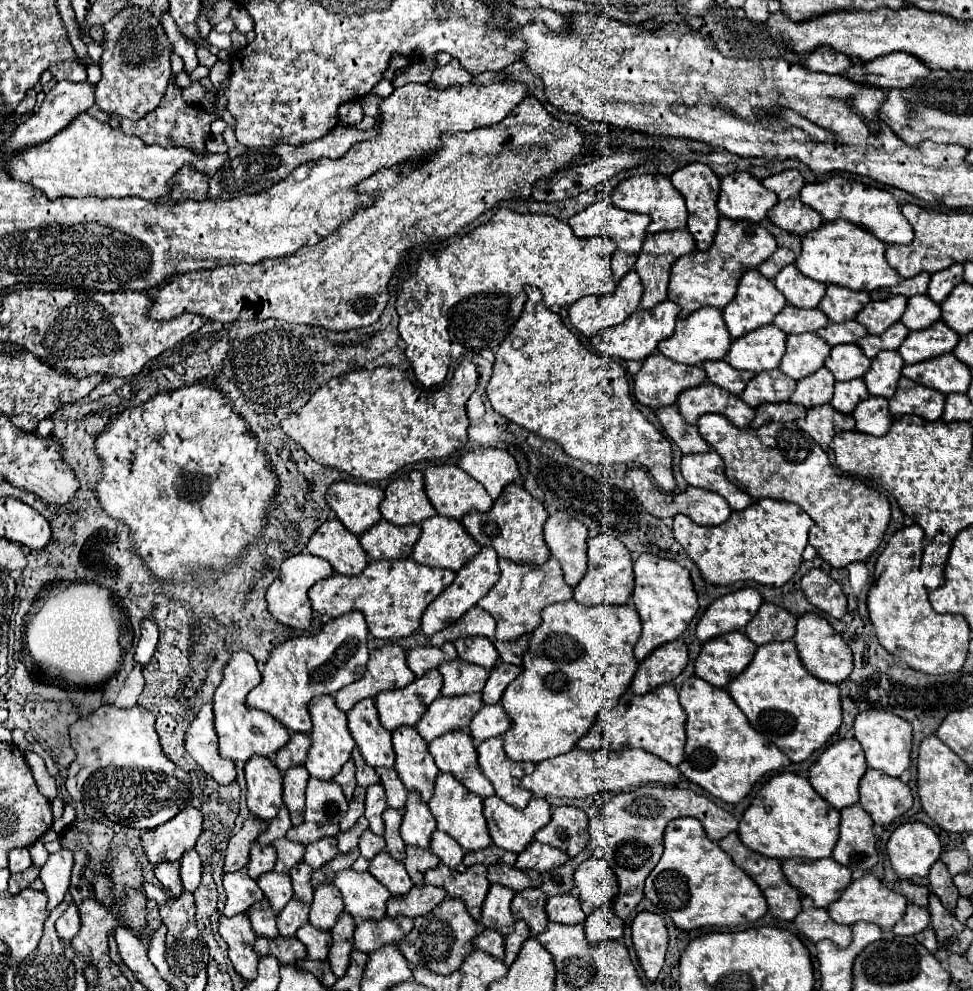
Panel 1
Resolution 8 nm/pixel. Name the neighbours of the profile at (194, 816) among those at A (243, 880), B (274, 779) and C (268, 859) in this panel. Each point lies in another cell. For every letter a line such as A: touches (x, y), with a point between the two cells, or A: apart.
A: apart
B: apart
C: apart

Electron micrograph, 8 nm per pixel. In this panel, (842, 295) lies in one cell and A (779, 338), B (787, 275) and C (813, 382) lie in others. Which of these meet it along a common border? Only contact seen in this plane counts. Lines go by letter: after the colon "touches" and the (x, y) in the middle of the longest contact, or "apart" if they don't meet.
A: apart
B: touches (822, 296)
C: apart

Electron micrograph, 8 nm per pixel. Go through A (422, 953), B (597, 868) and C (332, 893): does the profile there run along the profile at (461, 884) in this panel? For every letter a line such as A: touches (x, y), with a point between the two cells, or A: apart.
A: touches (465, 906)
B: apart
C: apart

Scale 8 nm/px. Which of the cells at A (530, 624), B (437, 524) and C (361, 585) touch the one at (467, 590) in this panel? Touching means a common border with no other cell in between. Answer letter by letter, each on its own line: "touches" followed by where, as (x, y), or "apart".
A: touches (494, 584)
B: touches (469, 559)
C: touches (434, 599)

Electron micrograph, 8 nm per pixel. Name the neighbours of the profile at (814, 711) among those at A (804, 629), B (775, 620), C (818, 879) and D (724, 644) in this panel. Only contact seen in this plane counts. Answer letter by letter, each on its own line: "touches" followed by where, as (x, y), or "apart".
A: touches (807, 669)
B: touches (775, 641)
C: apart
D: touches (744, 668)

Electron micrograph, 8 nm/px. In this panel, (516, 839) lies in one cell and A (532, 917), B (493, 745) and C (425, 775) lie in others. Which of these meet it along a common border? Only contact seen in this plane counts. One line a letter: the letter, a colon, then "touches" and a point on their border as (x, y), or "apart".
A: apart
B: touches (513, 805)
C: apart

